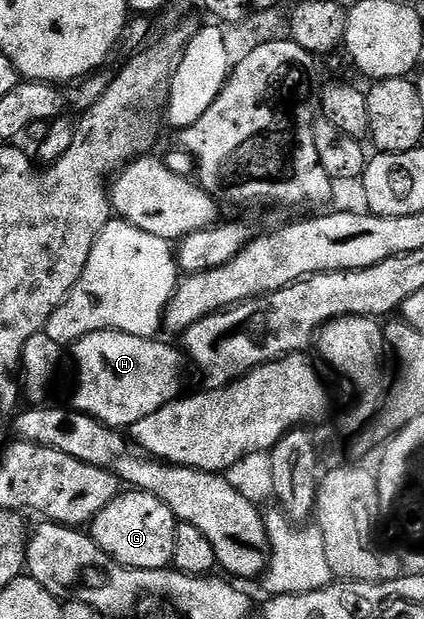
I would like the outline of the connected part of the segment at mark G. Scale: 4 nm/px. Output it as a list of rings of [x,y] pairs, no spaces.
[[[130,489],[118,493],[103,512],[93,517],[91,537],[120,566],[130,566],[133,570],[164,570],[173,561],[177,523],[171,508],[167,508],[163,500],[142,490]]]

